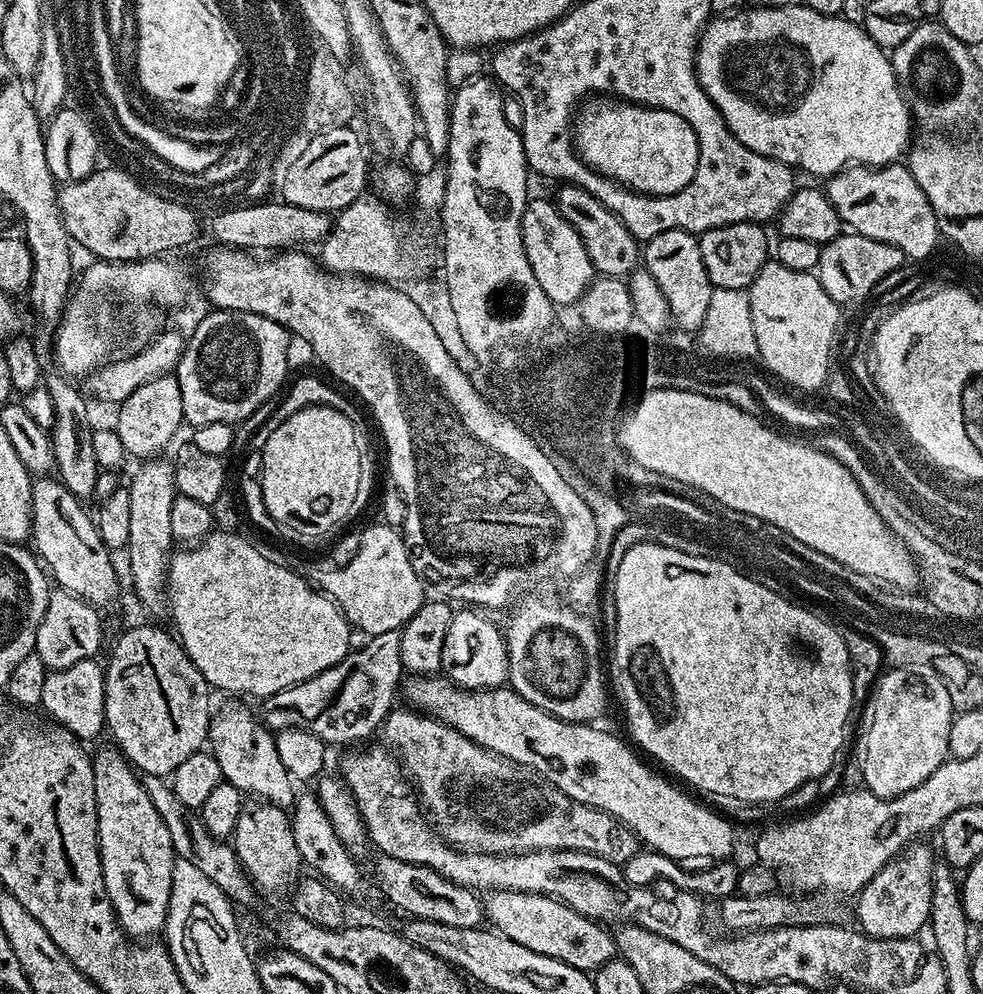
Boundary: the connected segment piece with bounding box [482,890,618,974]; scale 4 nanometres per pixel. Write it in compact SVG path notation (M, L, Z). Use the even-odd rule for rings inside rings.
M497 892L483 893L482 903L487 923L506 938L534 950L534 954L546 954L546 958L558 958L566 966L592 974L606 962L617 959L616 937L607 932L603 923L591 920L574 911L568 904L553 896L543 896L537 892Z

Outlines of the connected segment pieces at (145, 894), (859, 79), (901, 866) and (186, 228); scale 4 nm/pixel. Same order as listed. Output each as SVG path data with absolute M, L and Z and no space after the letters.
M109 746L94 752L92 760L98 846L106 894L120 929L129 938L152 938L163 933L168 917L172 871L177 855L172 851L170 830L154 810L141 777L124 759L119 748Z
M794 2L790 6L781 8L762 8L759 6L745 7L735 12L733 16L716 16L709 19L700 34L700 41L696 43L696 77L706 90L710 102L722 114L726 126L750 150L762 154L771 160L777 160L787 164L793 170L801 168L812 176L827 178L835 176L837 172L843 172L845 168L852 166L883 166L895 164L909 151L910 141L913 139L914 121L907 100L900 83L896 81L896 75L892 69L892 61L885 49L879 48L859 24L852 24L843 16L823 16L818 10L808 7L807 3Z
M917 842L909 845L884 866L857 895L855 903L859 929L879 940L915 937L920 926L929 923L935 863L933 852L924 842Z
M99 168L73 184L63 185L58 192L60 218L69 237L80 244L96 260L127 262L130 260L150 260L161 254L172 254L175 248L188 244L196 236L196 216L184 204L167 200L156 192L151 192L135 175L120 168Z

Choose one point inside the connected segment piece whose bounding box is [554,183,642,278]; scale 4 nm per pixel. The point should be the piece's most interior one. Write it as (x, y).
(613, 251)

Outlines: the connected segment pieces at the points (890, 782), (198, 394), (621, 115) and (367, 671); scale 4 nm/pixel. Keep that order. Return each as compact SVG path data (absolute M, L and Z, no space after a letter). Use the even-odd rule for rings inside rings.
M927 663L908 668L889 667L872 687L862 712L862 784L876 796L889 800L898 794L906 794L906 790L914 790L914 786L926 782L926 778L949 759L948 743L954 709L942 678Z
M208 310L187 337L184 353L174 373L182 390L182 410L184 424L193 429L210 426L211 423L238 425L239 420L252 416L276 391L281 391L280 383L290 372L287 362L287 346L290 333L265 316L249 312L230 312L227 310Z
M598 96L587 99L579 107L572 133L574 150L585 164L639 195L678 193L697 173L700 153L697 135L693 127L673 111Z
M386 630L386 634L378 634L377 636L365 639L363 641L365 644L361 646L360 649L349 651L348 655L342 658L342 662L338 662L334 666L330 666L326 670L322 670L322 674L314 674L314 678L309 680L303 680L298 682L294 686L290 686L286 690L278 690L278 694L270 694L269 696L263 697L259 701L260 712L258 708L258 719L269 732L275 734L286 730L287 728L297 728L298 730L306 730L310 734L314 734L318 738L322 738L325 745L332 746L332 744L348 744L344 746L352 746L357 742L364 742L367 736L377 735L378 729L383 725L384 719L388 717L389 712L392 711L394 707L394 701L392 699L398 696L398 689L402 684L402 677L405 675L404 663L402 662L402 650L400 649L400 634L397 630Z

